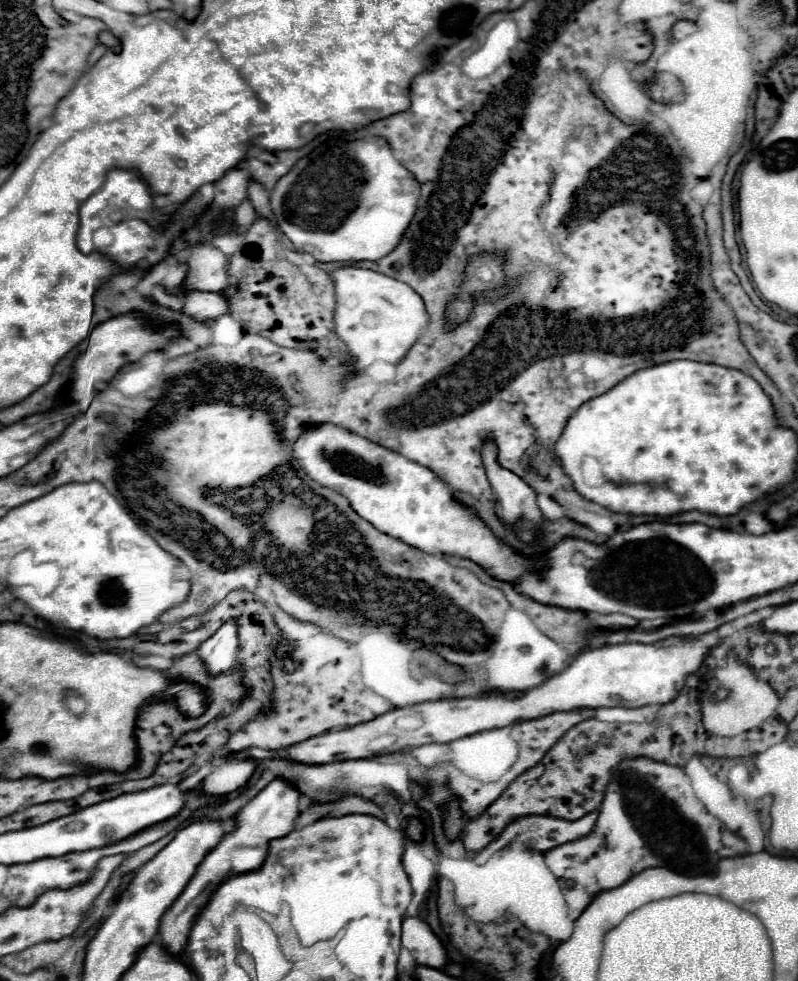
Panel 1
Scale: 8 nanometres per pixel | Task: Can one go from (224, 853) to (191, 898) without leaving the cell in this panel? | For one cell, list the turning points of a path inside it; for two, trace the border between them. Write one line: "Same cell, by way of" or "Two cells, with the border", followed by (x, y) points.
Same cell, by way of (190, 897)

